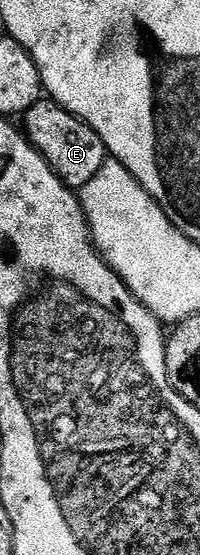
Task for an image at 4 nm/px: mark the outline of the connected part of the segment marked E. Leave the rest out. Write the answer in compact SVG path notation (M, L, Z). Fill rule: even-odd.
M50 98L37 101L29 111L23 113L21 128L29 143L47 159L49 166L72 190L84 188L89 178L93 178L93 174L97 174L97 170L101 170L109 158L107 147L99 135L85 121L67 112Z

